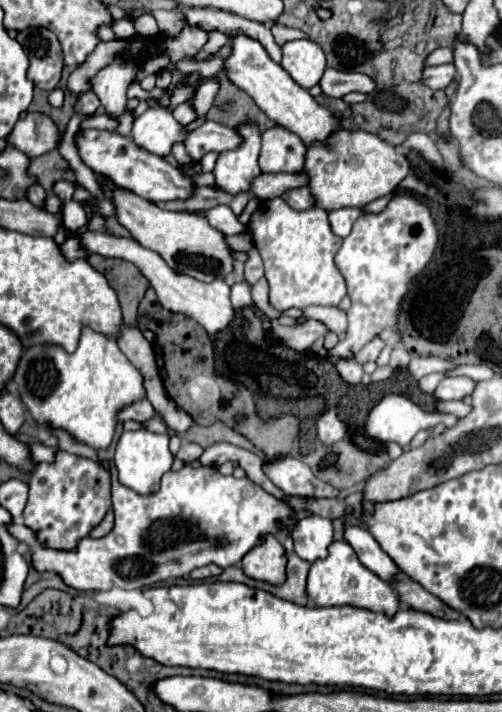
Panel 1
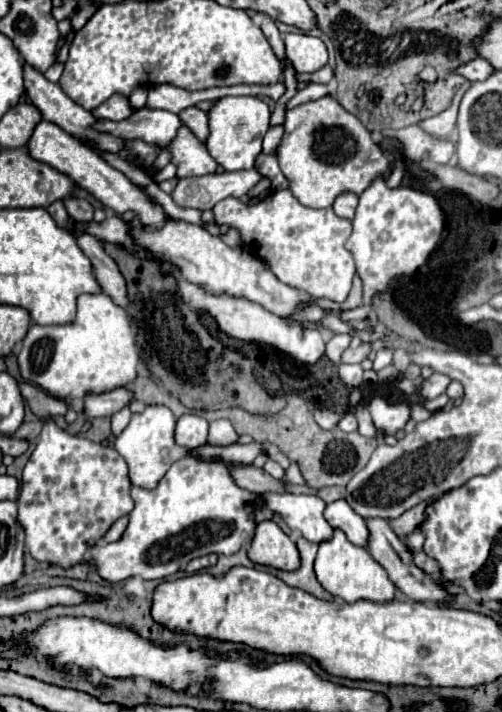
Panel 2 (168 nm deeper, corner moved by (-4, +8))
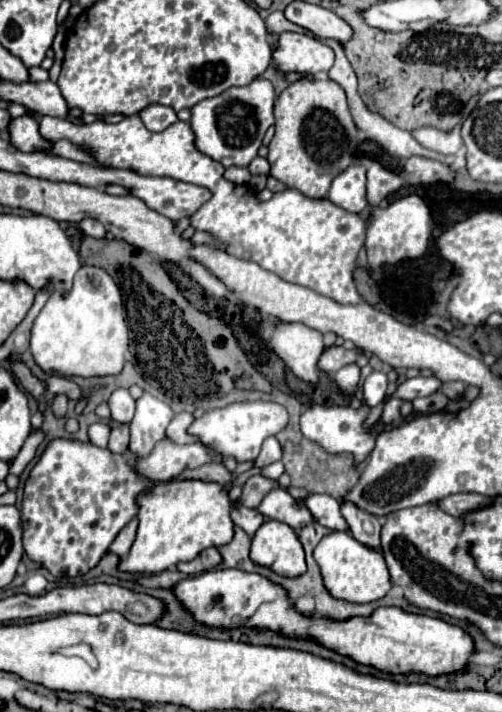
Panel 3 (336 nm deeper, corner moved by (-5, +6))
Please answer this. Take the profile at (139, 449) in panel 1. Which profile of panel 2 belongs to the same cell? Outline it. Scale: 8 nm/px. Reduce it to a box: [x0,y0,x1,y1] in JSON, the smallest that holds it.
[114,405,188,489]

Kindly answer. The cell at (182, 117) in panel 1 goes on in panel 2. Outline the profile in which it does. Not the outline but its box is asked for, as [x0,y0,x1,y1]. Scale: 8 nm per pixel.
[178,107,209,141]

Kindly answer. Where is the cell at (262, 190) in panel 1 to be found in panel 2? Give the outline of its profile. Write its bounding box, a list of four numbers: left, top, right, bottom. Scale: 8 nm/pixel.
[170,169,262,209]

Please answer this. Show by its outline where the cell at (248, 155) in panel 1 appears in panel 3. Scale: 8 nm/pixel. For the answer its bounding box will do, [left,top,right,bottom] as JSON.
[191,77,275,167]

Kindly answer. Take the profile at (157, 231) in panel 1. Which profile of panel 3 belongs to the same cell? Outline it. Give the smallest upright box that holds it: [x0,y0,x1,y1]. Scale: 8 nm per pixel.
[9,115,53,153]

